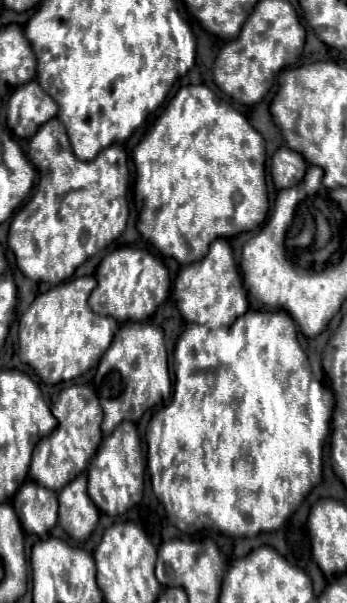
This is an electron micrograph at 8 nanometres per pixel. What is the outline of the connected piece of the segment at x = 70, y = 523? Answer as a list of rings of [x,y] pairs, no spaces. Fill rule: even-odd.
[[[79,474],[59,492],[59,524],[77,542],[85,542],[99,520],[99,510],[87,494],[87,476]]]

